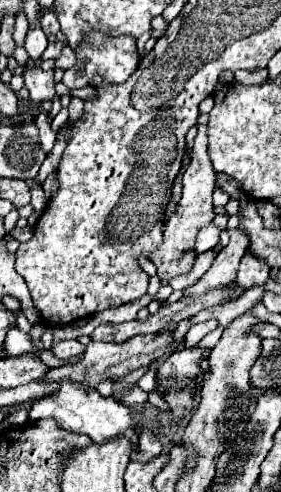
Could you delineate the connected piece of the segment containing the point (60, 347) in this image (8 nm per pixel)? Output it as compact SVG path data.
M64 340L64 342L58 342L54 344L52 352L60 358L60 360L70 360L70 358L76 358L84 352L84 344L80 344L78 340Z

